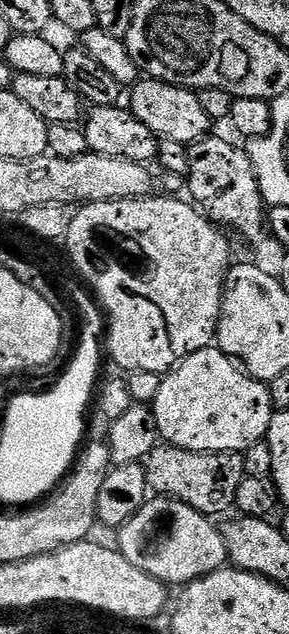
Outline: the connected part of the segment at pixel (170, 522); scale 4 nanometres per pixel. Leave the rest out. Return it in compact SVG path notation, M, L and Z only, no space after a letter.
M153 495L118 530L118 550L130 562L165 586L183 586L192 580L217 572L229 563L224 533L217 521L169 496Z

